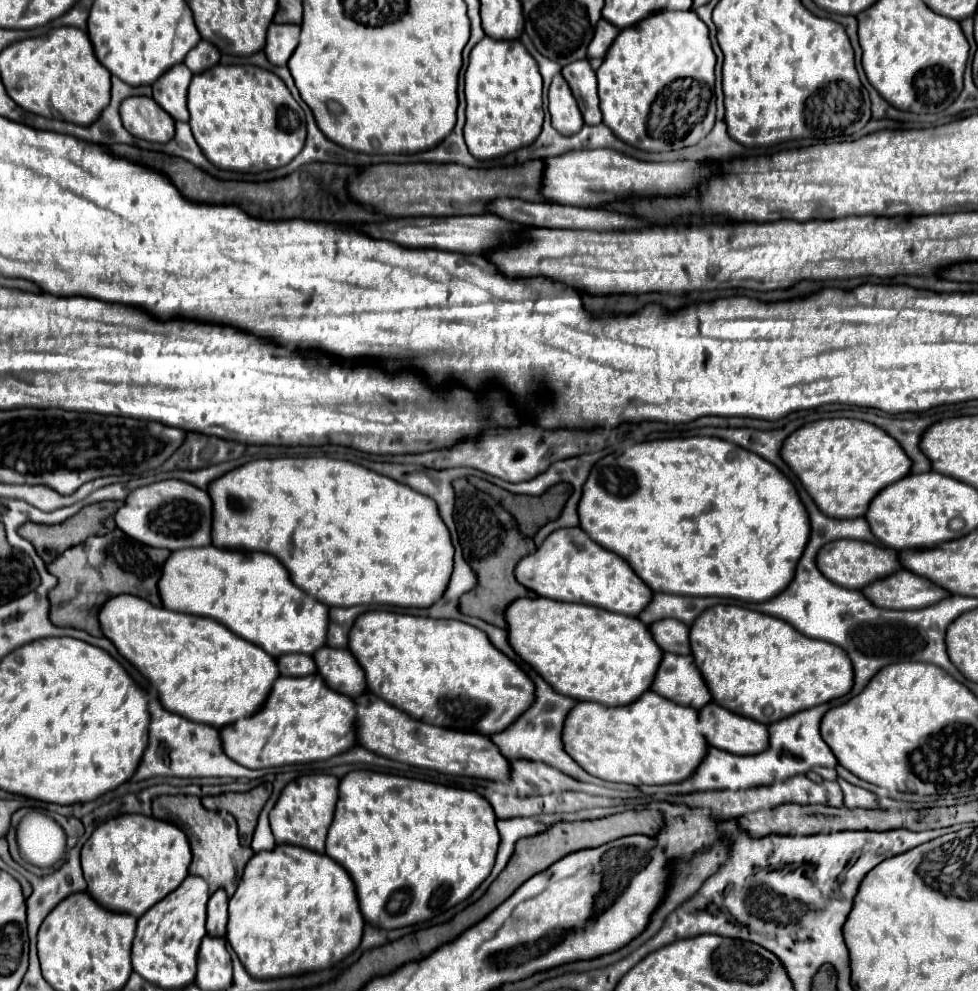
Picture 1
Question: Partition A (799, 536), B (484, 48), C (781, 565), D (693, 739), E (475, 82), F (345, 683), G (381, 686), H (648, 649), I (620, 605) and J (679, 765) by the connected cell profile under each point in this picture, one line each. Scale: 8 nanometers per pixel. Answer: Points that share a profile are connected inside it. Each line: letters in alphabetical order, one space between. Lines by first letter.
A C
B E
D J
F
G
H
I

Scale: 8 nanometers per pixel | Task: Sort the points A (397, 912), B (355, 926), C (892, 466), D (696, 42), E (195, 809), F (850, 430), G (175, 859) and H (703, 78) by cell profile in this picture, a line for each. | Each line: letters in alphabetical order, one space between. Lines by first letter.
A
B
C F
D H
E
G

